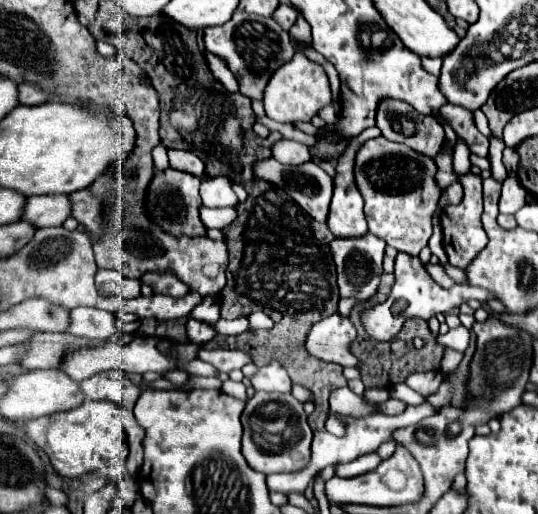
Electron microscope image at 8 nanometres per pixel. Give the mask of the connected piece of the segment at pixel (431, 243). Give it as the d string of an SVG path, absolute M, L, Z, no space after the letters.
M439 210L435 212L432 218L433 234L428 241L428 247L431 253L438 257L439 263L448 262L447 255L443 249L443 235L439 219Z

